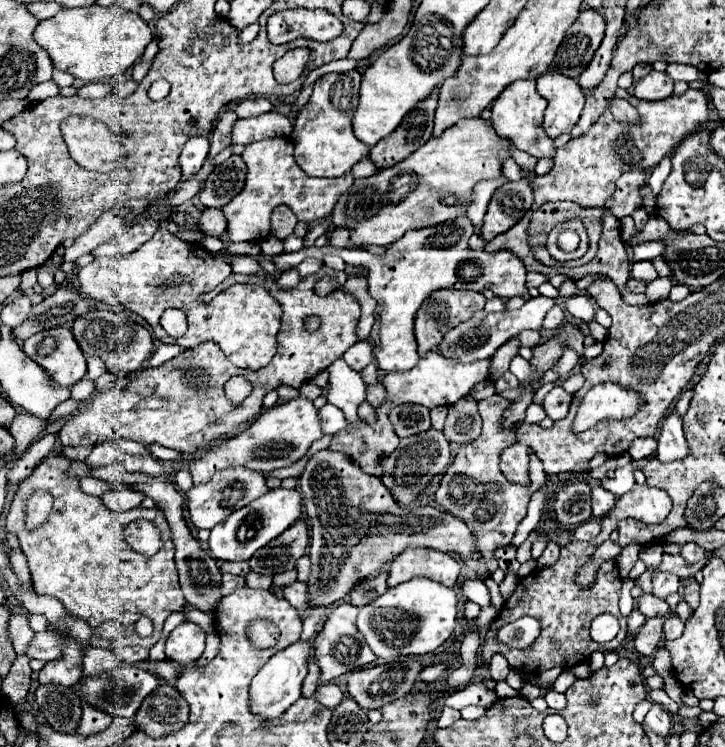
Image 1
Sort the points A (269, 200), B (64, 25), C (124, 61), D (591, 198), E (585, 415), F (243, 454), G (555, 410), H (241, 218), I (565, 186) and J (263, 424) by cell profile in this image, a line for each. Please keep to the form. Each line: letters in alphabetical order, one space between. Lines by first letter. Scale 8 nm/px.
A H
B C
D I
E
F J
G

